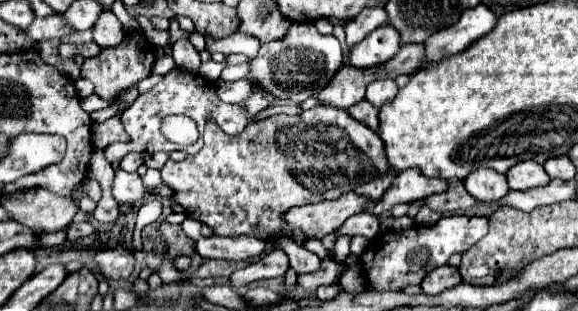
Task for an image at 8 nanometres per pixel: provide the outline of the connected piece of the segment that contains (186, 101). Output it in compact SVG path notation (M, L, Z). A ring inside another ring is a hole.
M174 68L172 72L168 72L152 90L148 90L146 94L140 94L132 104L130 108L122 114L122 126L124 130L130 134L132 142L128 144L122 144L122 142L116 142L116 144L110 144L104 148L104 158L108 160L110 166L118 164L126 154L130 152L148 152L148 154L156 154L156 152L172 152L172 150L188 150L190 154L196 154L200 150L200 142L192 148L182 148L178 144L172 144L168 140L164 140L164 136L160 134L160 122L164 116L168 114L184 114L184 116L190 116L196 124L198 124L198 130L202 134L204 130L204 124L206 124L206 118L214 118L216 124L228 132L228 134L240 134L248 120L246 120L246 112L240 108L240 106L234 106L234 104L224 104L218 96L216 96L216 88L210 80L202 78L200 74L196 72L186 72L186 70L180 70L180 68Z

